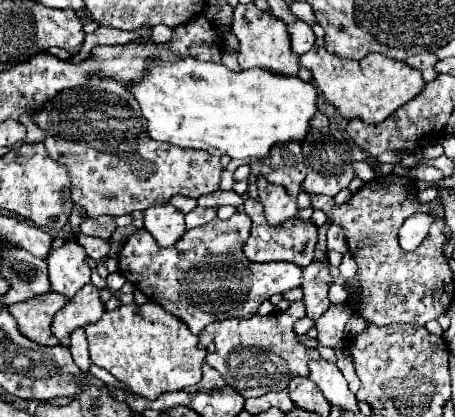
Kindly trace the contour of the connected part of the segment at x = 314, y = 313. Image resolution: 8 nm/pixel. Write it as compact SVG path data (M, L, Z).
M312 279L302 285L304 291L304 303L306 303L306 313L310 319L318 319L326 309L330 307L328 301L328 283L320 279Z

